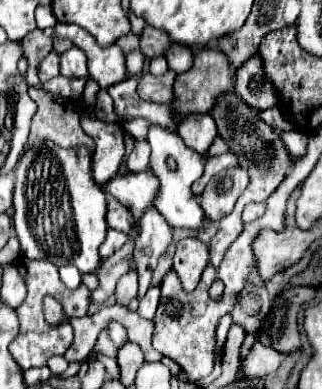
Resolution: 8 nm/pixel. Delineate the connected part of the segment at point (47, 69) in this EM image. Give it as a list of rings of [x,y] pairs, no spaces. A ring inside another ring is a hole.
[[[51,51],[41,63],[39,63],[39,79],[49,81],[51,77],[59,75],[59,55]]]

